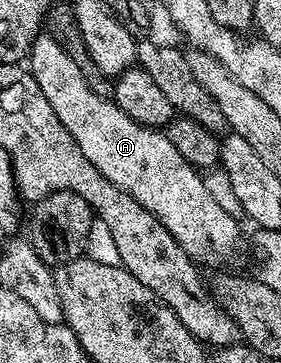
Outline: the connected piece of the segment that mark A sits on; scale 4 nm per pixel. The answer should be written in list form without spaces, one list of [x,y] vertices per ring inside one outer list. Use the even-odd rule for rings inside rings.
[[[39,34],[31,45],[28,69],[40,85],[44,97],[55,110],[56,117],[59,117],[61,124],[80,145],[84,157],[87,157],[108,181],[112,181],[122,191],[128,192],[133,199],[140,201],[140,205],[144,205],[144,209],[148,209],[148,213],[157,217],[166,226],[168,233],[176,237],[176,241],[182,246],[184,253],[188,253],[190,259],[199,265],[207,263],[210,267],[218,267],[233,257],[234,250],[238,247],[238,238],[242,235],[241,229],[238,228],[239,220],[220,209],[219,203],[208,193],[203,176],[192,164],[184,161],[184,157],[180,157],[176,145],[168,141],[165,130],[140,125],[135,119],[128,117],[128,113],[124,113],[114,103],[113,98],[100,95],[88,83],[83,66],[50,35]]]

